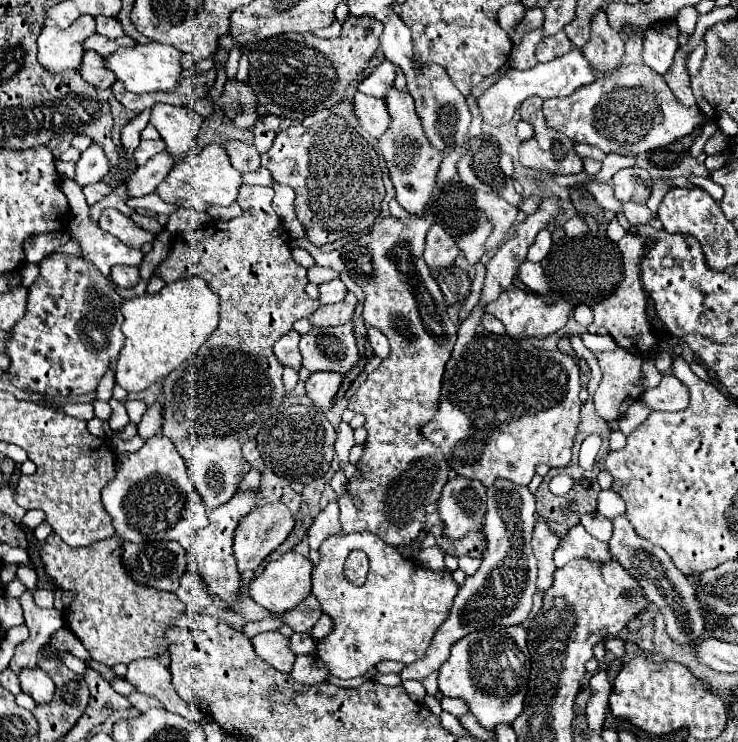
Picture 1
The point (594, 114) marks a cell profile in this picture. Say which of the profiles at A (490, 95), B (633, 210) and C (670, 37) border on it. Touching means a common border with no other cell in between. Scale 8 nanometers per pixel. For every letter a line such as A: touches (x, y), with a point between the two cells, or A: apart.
A: touches (571, 92)
B: apart
C: touches (652, 69)

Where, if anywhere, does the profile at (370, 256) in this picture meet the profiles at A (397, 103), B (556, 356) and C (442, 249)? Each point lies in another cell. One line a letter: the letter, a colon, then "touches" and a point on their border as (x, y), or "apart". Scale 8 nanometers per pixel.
A: touches (418, 213)
B: touches (437, 406)
C: touches (424, 245)

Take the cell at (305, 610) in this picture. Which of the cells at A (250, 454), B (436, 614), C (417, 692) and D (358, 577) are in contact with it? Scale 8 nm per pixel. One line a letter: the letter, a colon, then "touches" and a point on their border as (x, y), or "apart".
A: apart
B: touches (318, 600)
C: apart
D: apart

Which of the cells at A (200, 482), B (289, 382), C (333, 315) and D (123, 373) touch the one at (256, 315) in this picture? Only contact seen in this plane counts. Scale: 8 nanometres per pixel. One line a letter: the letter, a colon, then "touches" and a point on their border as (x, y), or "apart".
A: touches (210, 437)
B: touches (282, 381)
C: touches (313, 312)
D: touches (212, 331)

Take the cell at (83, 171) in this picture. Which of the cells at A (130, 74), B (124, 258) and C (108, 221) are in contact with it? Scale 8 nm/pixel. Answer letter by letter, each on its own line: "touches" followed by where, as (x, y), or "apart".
A: apart
B: touches (76, 183)
C: apart

